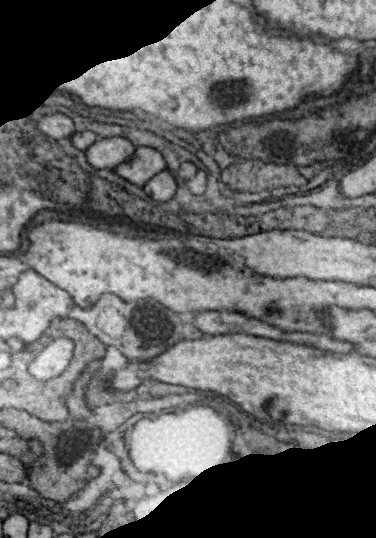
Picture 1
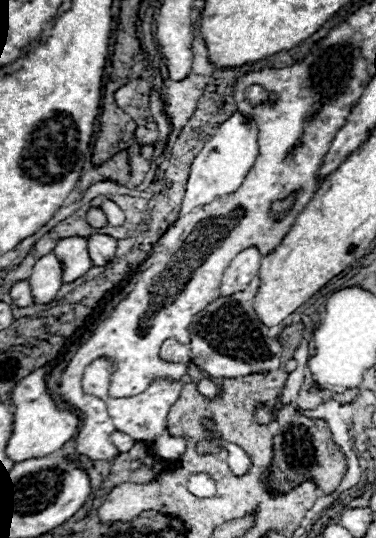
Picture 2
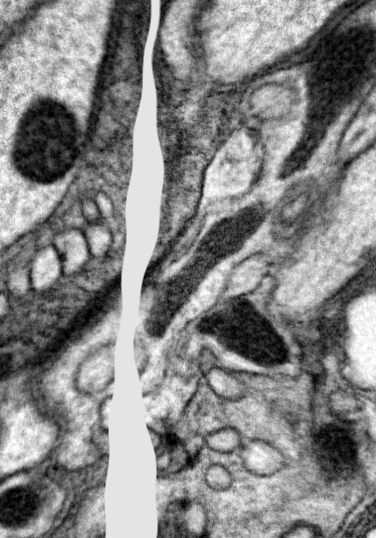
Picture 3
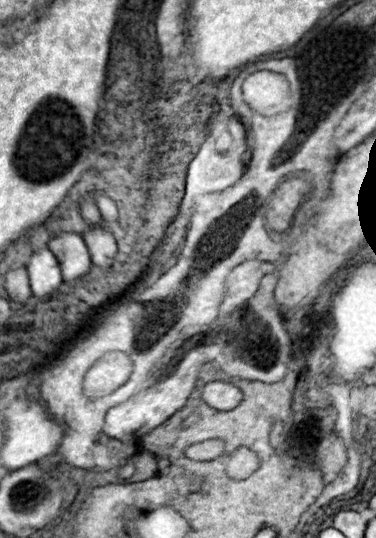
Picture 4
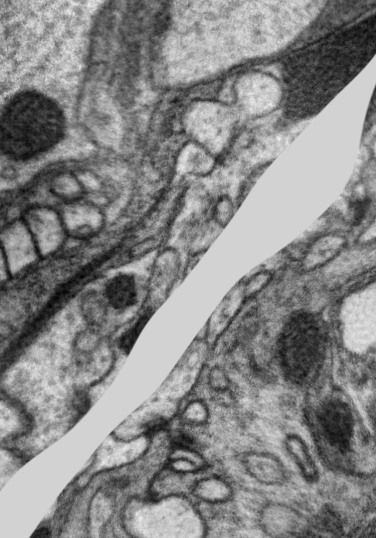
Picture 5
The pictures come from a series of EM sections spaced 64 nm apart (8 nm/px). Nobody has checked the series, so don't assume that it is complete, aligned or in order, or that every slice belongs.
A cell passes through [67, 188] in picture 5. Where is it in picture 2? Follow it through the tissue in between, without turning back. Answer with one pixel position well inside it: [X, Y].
[96, 216]

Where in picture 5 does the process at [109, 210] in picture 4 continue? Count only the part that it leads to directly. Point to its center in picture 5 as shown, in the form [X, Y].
[88, 179]

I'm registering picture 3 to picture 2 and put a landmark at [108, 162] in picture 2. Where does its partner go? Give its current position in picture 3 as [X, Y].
[101, 159]

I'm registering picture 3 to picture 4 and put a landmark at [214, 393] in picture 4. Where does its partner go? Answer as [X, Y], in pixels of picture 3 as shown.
[218, 380]

